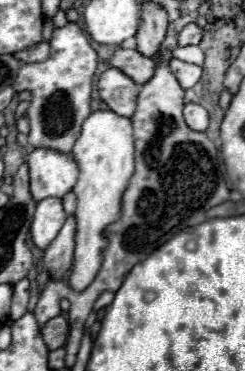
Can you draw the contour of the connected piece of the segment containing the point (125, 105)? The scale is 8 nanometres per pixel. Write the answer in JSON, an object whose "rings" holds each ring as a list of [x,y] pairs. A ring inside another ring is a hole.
{"rings":[[[107,68],[97,80],[99,96],[109,104],[111,110],[123,116],[131,116],[135,110],[135,98],[139,96],[139,84],[135,84],[119,68]]]}

